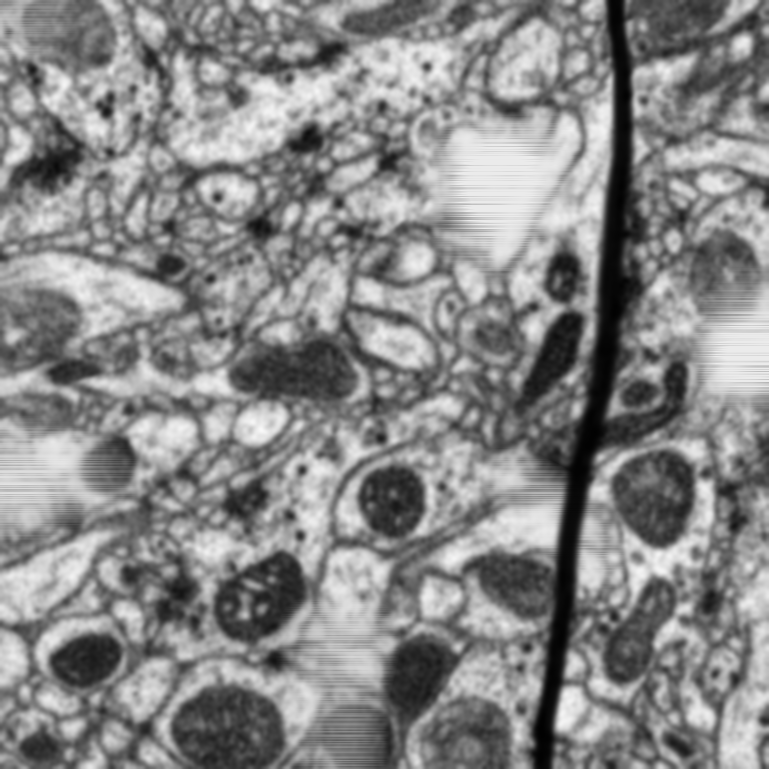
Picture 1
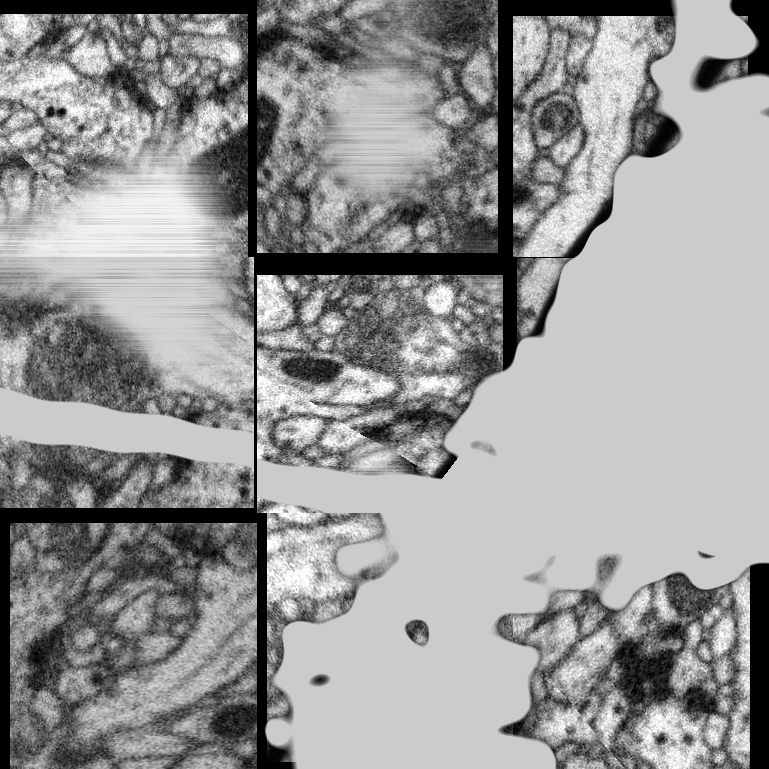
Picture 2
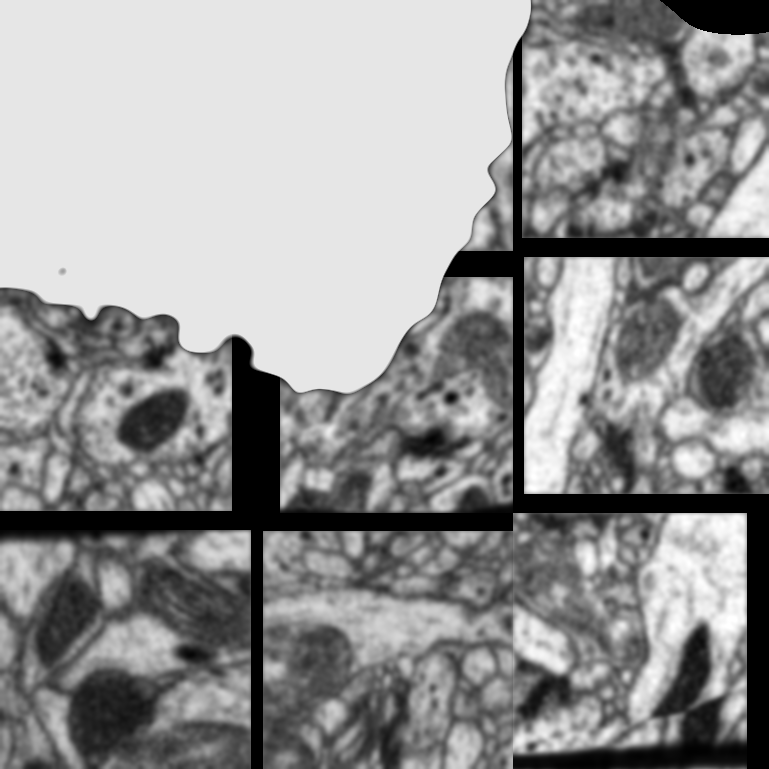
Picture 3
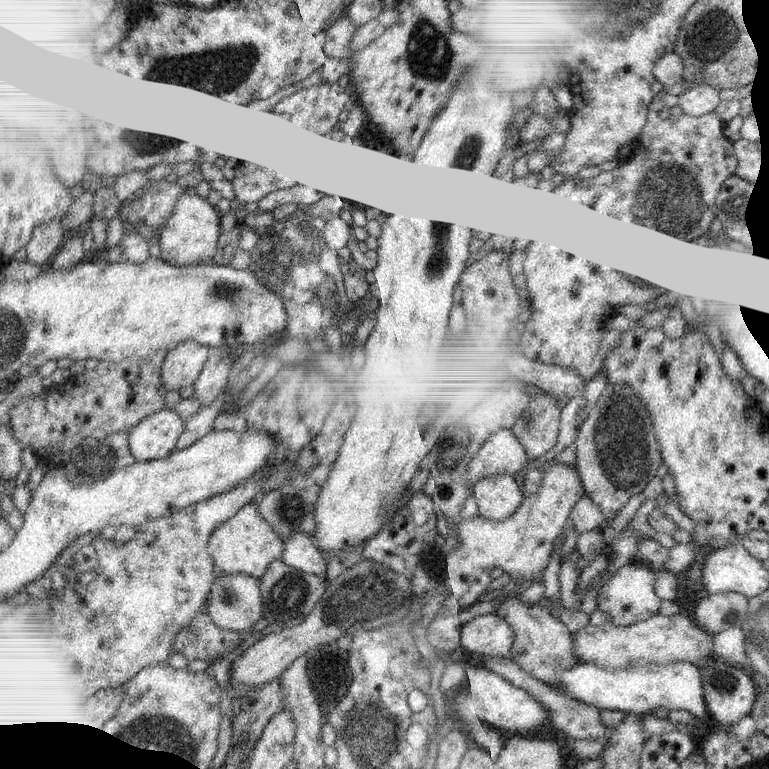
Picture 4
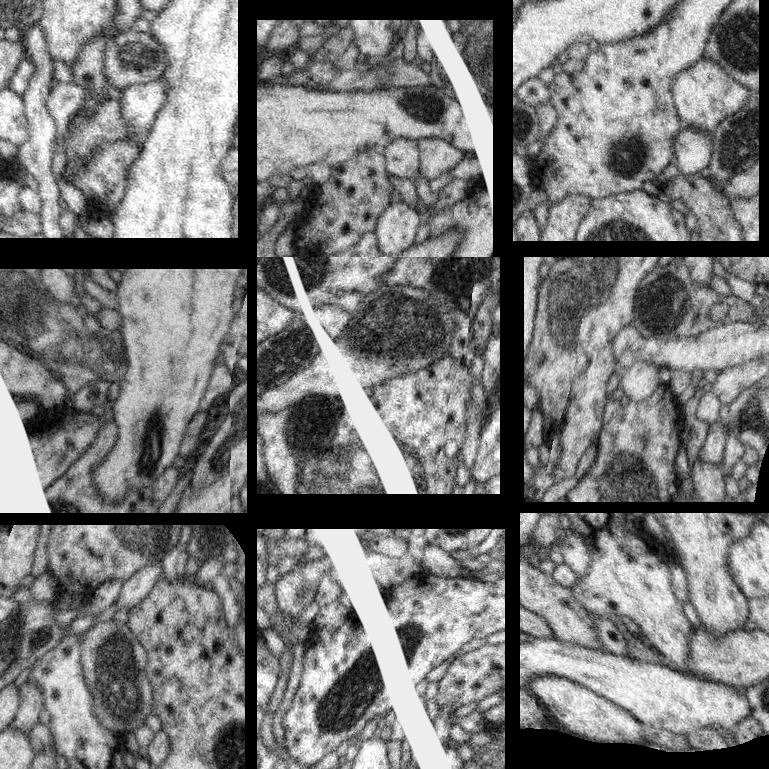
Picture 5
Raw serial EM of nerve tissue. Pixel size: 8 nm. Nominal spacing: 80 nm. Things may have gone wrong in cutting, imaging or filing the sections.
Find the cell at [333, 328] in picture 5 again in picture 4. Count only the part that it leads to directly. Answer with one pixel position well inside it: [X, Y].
[302, 554]

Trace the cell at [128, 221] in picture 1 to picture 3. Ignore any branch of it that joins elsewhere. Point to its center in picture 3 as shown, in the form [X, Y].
[58, 468]

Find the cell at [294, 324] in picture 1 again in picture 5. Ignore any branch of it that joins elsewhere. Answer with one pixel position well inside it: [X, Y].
[404, 157]

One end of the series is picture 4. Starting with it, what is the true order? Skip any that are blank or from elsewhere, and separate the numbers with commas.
4, 2, 5, 3, 1

